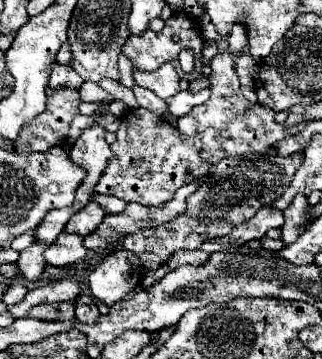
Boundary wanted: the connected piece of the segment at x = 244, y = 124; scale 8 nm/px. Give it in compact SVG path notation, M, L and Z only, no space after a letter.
M236 24L228 36L228 46L222 54L218 54L210 64L210 78L212 78L212 96L202 106L194 106L192 112L178 120L178 130L186 136L198 136L202 140L202 158L210 164L220 162L228 156L240 156L248 152L258 154L274 154L276 142L288 138L290 134L296 134L300 126L294 126L292 132L284 124L278 124L274 120L274 110L262 106L262 104L250 104L246 96L240 92L240 82L234 70L234 58L236 52L242 52L248 44L246 28L242 24Z

